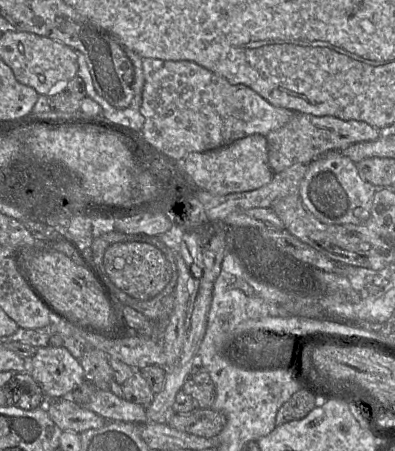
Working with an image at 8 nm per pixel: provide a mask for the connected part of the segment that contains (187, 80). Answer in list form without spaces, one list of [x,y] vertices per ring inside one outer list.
[[[145,58],[142,68],[145,83],[140,112],[144,116],[145,122],[140,133],[150,144],[176,161],[191,152],[213,150],[249,135],[266,136],[269,132],[286,125],[295,113],[301,113],[274,106],[250,87],[231,84],[225,78],[193,61]]]

